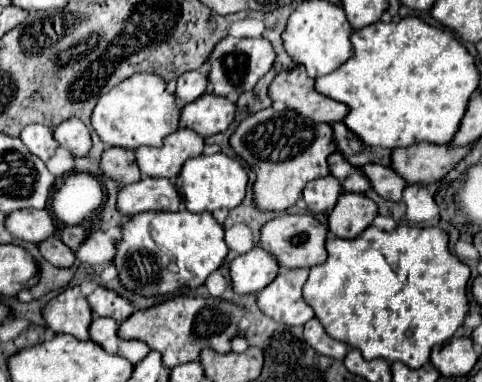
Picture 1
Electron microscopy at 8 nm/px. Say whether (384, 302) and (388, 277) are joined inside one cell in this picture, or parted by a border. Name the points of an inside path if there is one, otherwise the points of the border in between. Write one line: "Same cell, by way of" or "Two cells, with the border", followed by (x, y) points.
Same cell, by way of (379, 291)

